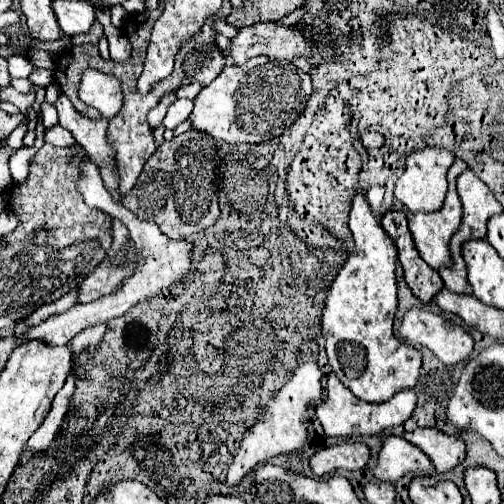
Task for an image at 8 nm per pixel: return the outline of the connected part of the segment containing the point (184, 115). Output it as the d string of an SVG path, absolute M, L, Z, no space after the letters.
M177 100L173 106L169 106L165 118L163 118L163 126L173 130L177 128L181 122L185 122L189 118L189 112L193 110L193 102L191 100Z

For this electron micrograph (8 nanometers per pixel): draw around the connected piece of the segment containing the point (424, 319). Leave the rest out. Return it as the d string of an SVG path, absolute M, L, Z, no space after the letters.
M409 308L403 316L399 336L411 346L429 348L445 364L465 360L473 350L473 338L449 320L427 308Z

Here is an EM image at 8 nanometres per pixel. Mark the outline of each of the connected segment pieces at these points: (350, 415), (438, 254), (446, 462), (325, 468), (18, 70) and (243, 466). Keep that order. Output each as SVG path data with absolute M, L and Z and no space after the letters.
M331 372L329 380L327 380L327 398L321 404L317 404L315 414L317 414L317 420L321 422L321 426L323 426L323 430L325 430L327 436L333 436L333 438L351 438L351 436L379 434L385 428L403 424L411 416L411 412L415 410L415 404L417 404L417 396L415 396L413 390L401 390L391 400L379 402L379 404L363 402L349 388L345 388L339 382L339 378Z
M455 158L455 162L451 164L449 172L447 172L447 182L449 182L449 190L447 190L447 198L441 206L441 210L437 212L417 212L409 218L409 230L413 234L415 246L421 254L421 258L433 268L439 270L441 264L449 264L449 236L453 236L453 232L457 232L459 224L461 224L461 200L457 196L455 190L455 180L457 176L467 168L467 164L461 158Z
M415 428L403 432L403 438L421 448L437 472L445 472L465 458L465 442L457 436L447 436L437 428Z
M341 442L329 448L319 448L311 456L311 470L315 476L325 476L339 468L361 470L369 460L369 448L363 442Z
M12 55L7 59L8 72L11 78L27 78L35 68L20 55Z
M305 362L293 370L291 378L269 400L265 410L259 414L257 422L251 428L247 428L247 432L241 440L239 452L233 456L233 460L227 468L227 486L239 484L241 478L251 468L265 462L267 458L295 452L305 444L305 440L307 440L307 406L321 400L321 376L323 376L323 372L317 362Z

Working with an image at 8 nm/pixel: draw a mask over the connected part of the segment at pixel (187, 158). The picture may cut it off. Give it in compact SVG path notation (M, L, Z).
M197 130L189 134L183 132L171 142L163 142L159 150L147 160L131 194L123 198L123 204L143 220L153 220L159 230L173 240L191 242L205 238L205 228L209 228L209 224L215 220L211 218L211 206L217 202L217 196L213 196L217 164L221 164L219 140L213 140L211 136L205 136Z

